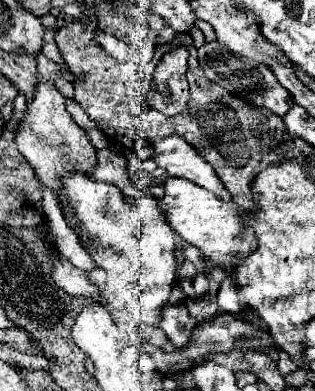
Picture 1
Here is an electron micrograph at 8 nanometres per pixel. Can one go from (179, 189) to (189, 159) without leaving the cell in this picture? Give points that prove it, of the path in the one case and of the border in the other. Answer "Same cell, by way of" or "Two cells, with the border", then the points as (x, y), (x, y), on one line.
Two cells, with the border (171, 177), (187, 179), (189, 182), (198, 184), (201, 188), (212, 192), (221, 200), (232, 201)

